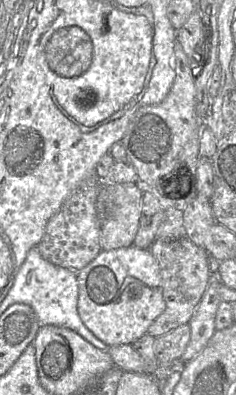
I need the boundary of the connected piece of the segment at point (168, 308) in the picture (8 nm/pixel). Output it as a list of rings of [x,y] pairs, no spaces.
[[[184,237],[178,240],[155,239],[150,246],[159,269],[165,310],[148,328],[147,334],[157,338],[188,324],[209,283],[214,278],[209,269],[209,254]]]

